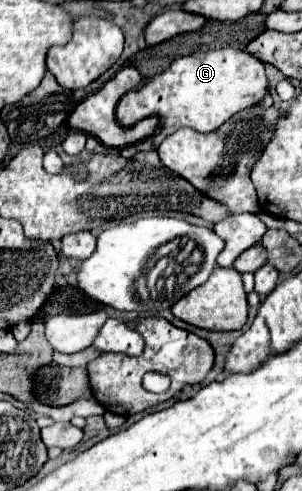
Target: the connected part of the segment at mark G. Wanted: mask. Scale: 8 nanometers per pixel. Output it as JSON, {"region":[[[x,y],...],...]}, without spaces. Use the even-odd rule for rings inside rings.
{"region":[[[224,47],[208,53],[196,51],[192,55],[178,57],[172,61],[168,69],[148,79],[142,89],[128,91],[120,99],[116,107],[116,119],[120,121],[120,125],[134,125],[152,115],[156,115],[162,123],[154,135],[134,145],[122,147],[120,155],[130,159],[138,151],[152,151],[180,127],[192,127],[200,133],[216,131],[234,113],[262,101],[266,91],[268,91],[268,79],[264,73],[264,65],[262,61],[254,59],[254,55],[250,55],[248,51]]]}

